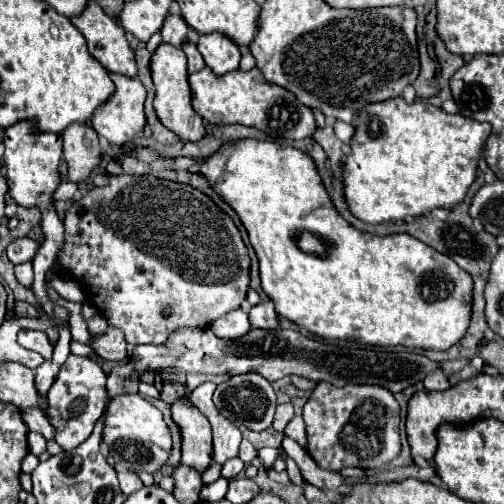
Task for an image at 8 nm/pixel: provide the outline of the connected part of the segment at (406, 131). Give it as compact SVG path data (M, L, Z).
M403 97L365 105L355 113L355 133L351 137L351 151L343 159L343 195L347 209L365 223L385 223L393 219L419 217L435 207L451 209L463 201L469 185L475 181L477 159L481 159L483 141L489 137L487 123L471 121L463 115L449 115L441 107L415 99L411 105Z

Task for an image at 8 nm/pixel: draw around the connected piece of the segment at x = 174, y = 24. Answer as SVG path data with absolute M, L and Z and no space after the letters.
M169 13L165 17L163 29L161 29L161 37L163 37L165 43L181 47L187 41L187 33L189 33L189 27L187 27L187 23L179 15Z

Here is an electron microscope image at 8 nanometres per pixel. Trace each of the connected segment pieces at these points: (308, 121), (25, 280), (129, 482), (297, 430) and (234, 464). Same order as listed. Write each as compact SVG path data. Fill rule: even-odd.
M205 67L189 75L189 87L193 109L203 117L205 123L213 125L241 123L247 127L255 127L273 139L305 139L311 137L317 127L311 109L299 103L289 89L265 81L257 67L253 67L251 71L235 69L221 77Z
M25 263L25 265L15 265L15 277L17 281L31 291L31 285L33 285L33 265L31 263Z
M121 471L121 473L117 473L117 477L119 477L119 485L121 485L125 495L135 493L135 491L139 491L143 487L141 479L135 473L131 473L131 471Z
M291 421L289 429L285 429L285 435L295 439L307 451L307 433L305 433L305 423L303 421Z
M235 457L235 459L227 459L227 461L223 463L221 477L225 477L225 479L233 479L233 477L237 477L243 469L245 469L245 465L243 465L243 461L241 461L239 457Z

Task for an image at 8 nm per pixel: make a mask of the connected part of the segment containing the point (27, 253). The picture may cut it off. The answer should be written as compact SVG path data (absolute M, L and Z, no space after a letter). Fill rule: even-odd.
M15 239L9 243L7 247L7 257L11 263L25 263L25 261L33 261L35 253L37 253L39 245L33 239Z

